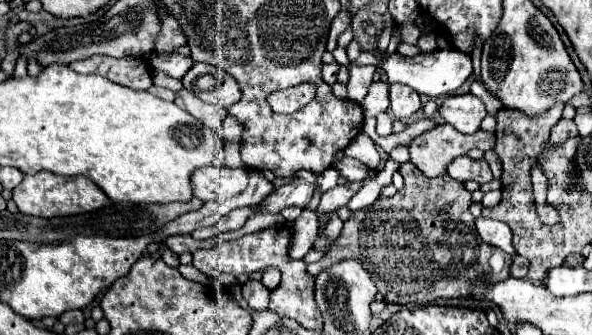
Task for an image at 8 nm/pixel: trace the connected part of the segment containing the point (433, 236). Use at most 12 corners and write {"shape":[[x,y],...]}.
{"shape":[[402,164],[404,188],[344,222],[316,276],[360,260],[384,300],[460,298],[510,276],[472,194]]}

